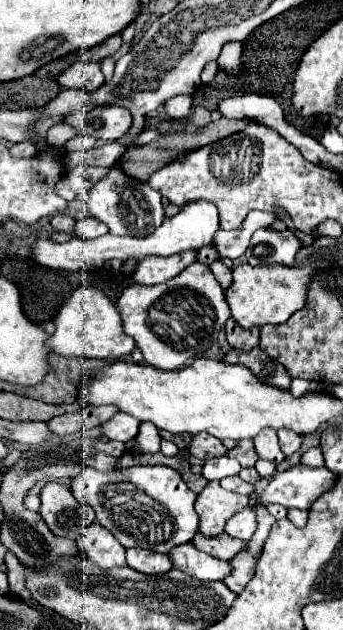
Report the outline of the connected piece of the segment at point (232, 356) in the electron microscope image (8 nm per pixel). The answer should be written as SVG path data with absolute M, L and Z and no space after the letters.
M254 348L250 352L238 352L238 350L230 350L224 358L224 362L228 364L242 364L246 368L250 368L264 384L276 386L280 390L288 390L292 378L288 376L286 368L278 362L272 360L268 354L264 354L260 348Z

